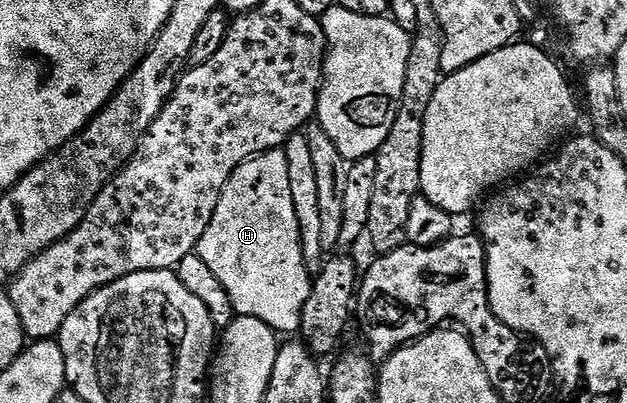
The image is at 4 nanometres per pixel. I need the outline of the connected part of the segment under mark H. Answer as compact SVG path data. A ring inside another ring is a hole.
M283 149L256 154L231 173L231 179L217 200L217 212L213 212L213 220L209 220L205 236L201 236L197 253L205 264L209 264L213 276L221 280L221 288L225 288L236 315L260 318L280 335L287 334L283 336L294 335L291 333L299 330L299 314L305 308L305 300L309 300L313 278L303 263L303 250L299 246L293 191L289 188L289 164L285 164Z

